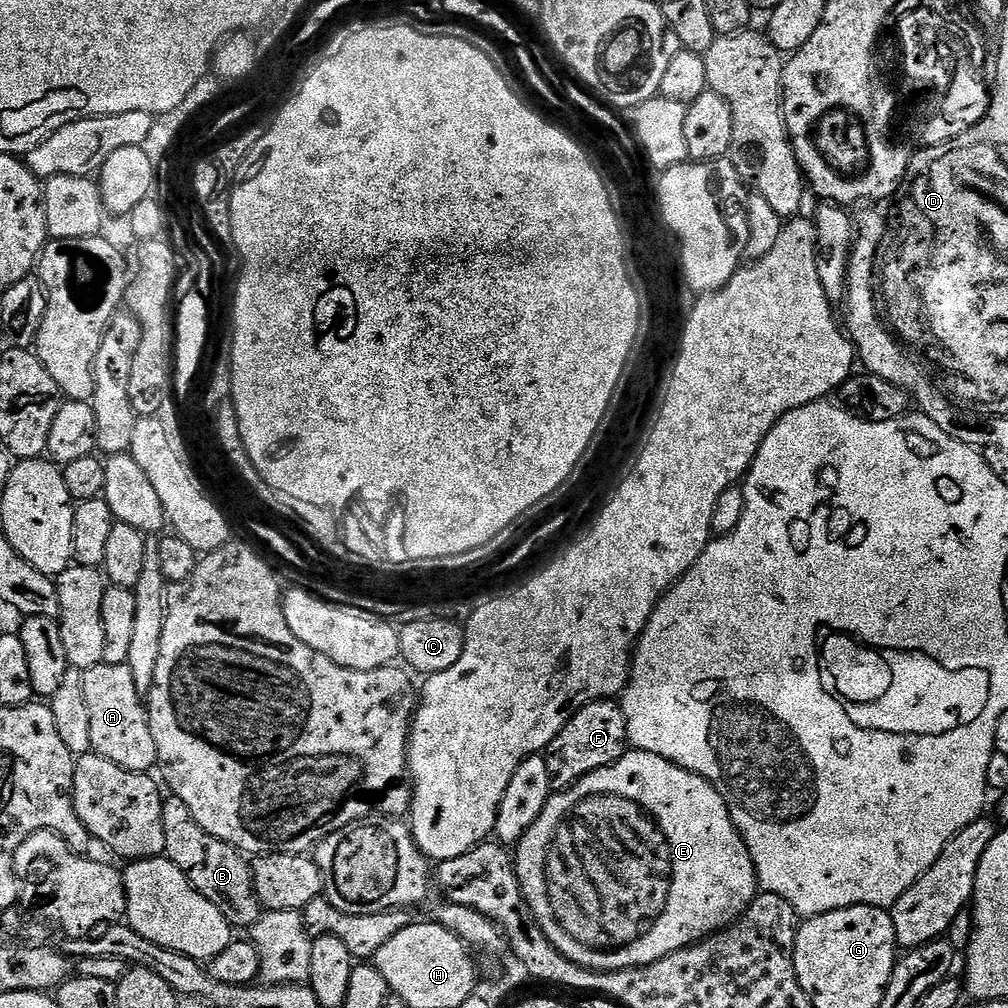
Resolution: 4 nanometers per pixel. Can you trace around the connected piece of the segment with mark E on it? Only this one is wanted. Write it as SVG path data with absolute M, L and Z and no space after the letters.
M629 750L622 758L618 758L618 762L586 774L577 784L571 784L566 789L553 791L538 818L524 835L519 837L517 844L520 845L514 848L516 877L538 926L542 926L549 942L566 958L570 958L570 962L583 968L591 968L594 972L641 968L688 948L697 940L733 924L758 895L756 871L750 858L750 850L746 850L746 842L738 834L722 794L718 794L718 790L710 786L706 778L649 752Z

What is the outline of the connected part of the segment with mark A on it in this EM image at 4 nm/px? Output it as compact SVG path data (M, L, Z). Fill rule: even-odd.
M99 664L84 673L86 707L90 709L92 751L126 770L151 773L157 767L156 747L150 735L148 710L134 686L134 674L127 664Z

